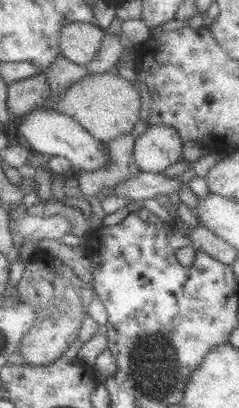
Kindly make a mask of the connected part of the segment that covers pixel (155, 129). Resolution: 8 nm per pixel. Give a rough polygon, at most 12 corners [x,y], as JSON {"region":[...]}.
{"region":[[150,125],[136,143],[142,171],[164,173],[185,161],[176,127]]}

